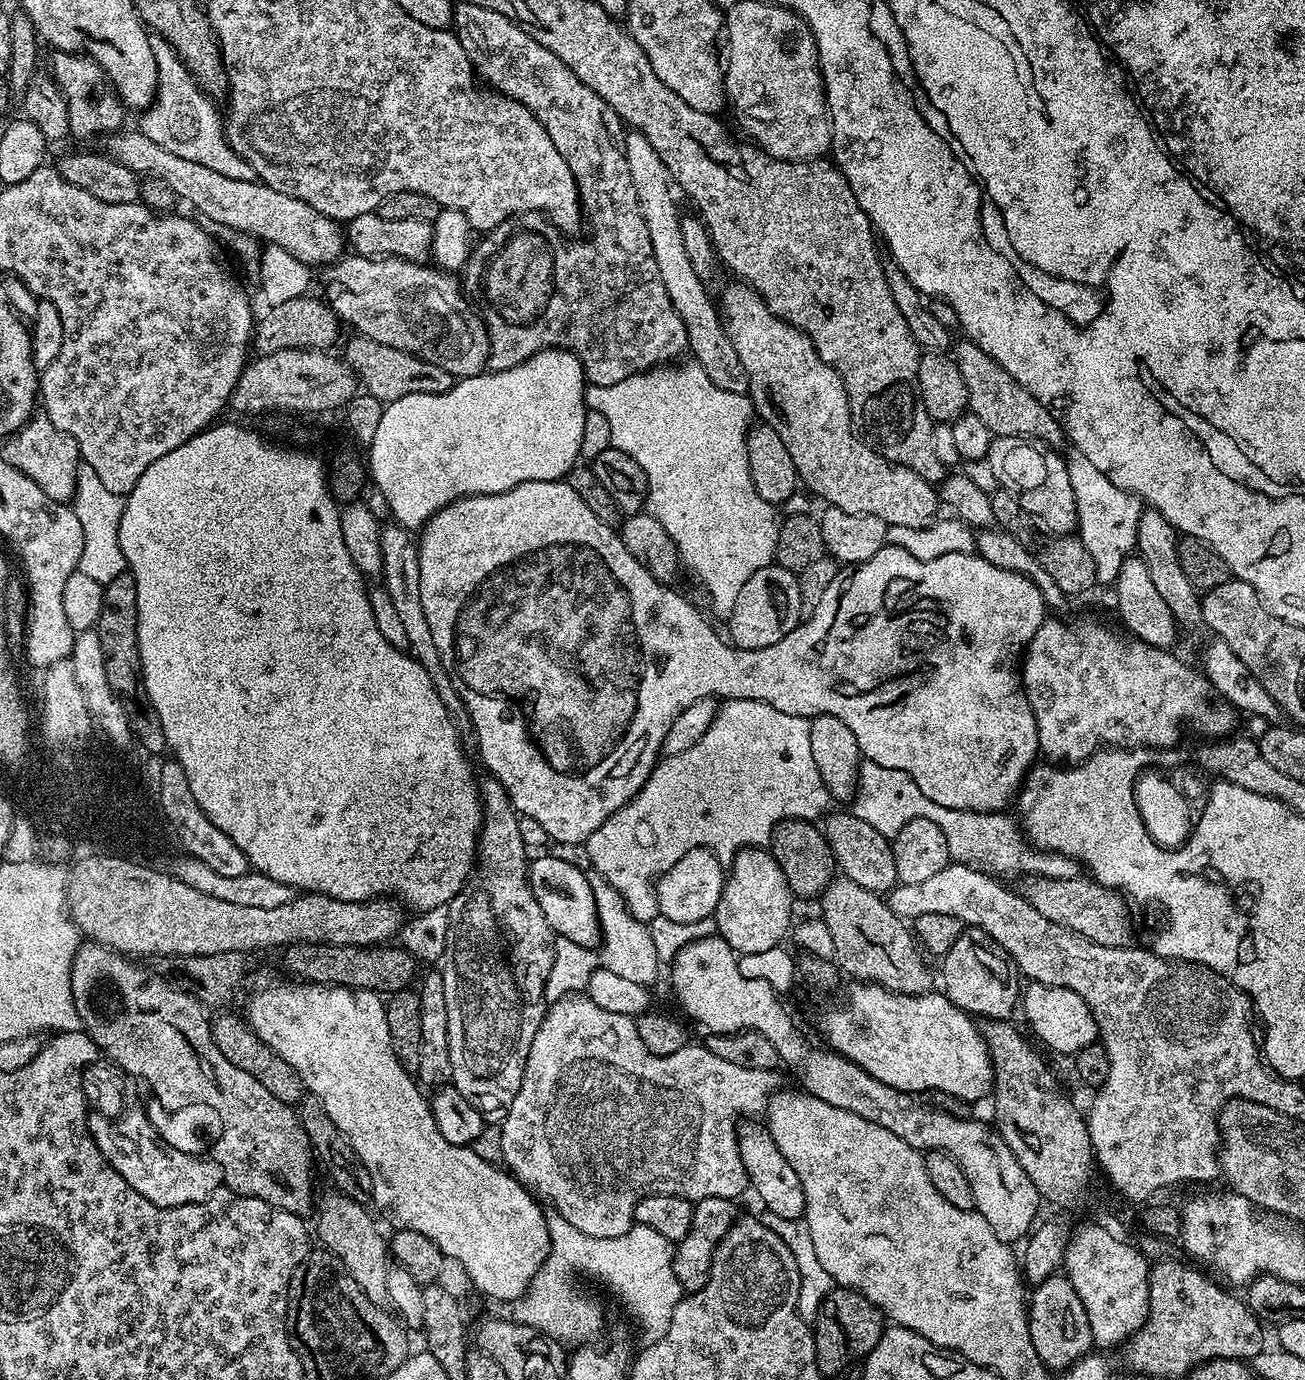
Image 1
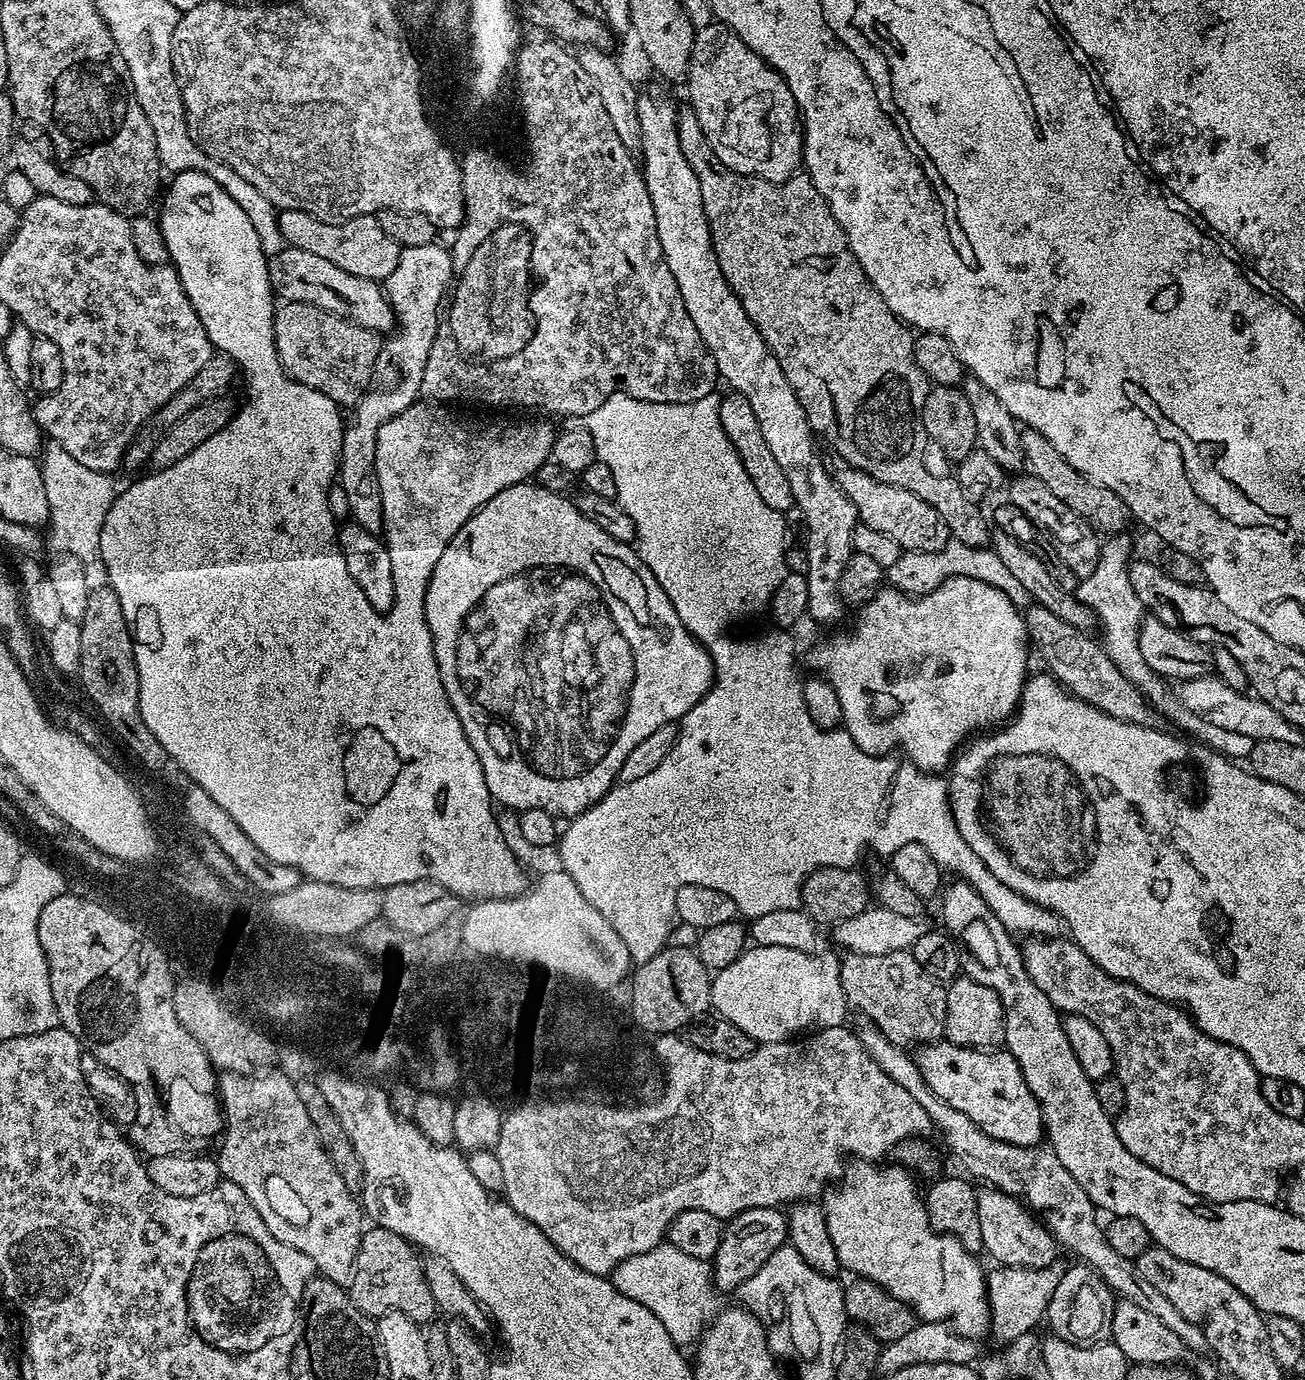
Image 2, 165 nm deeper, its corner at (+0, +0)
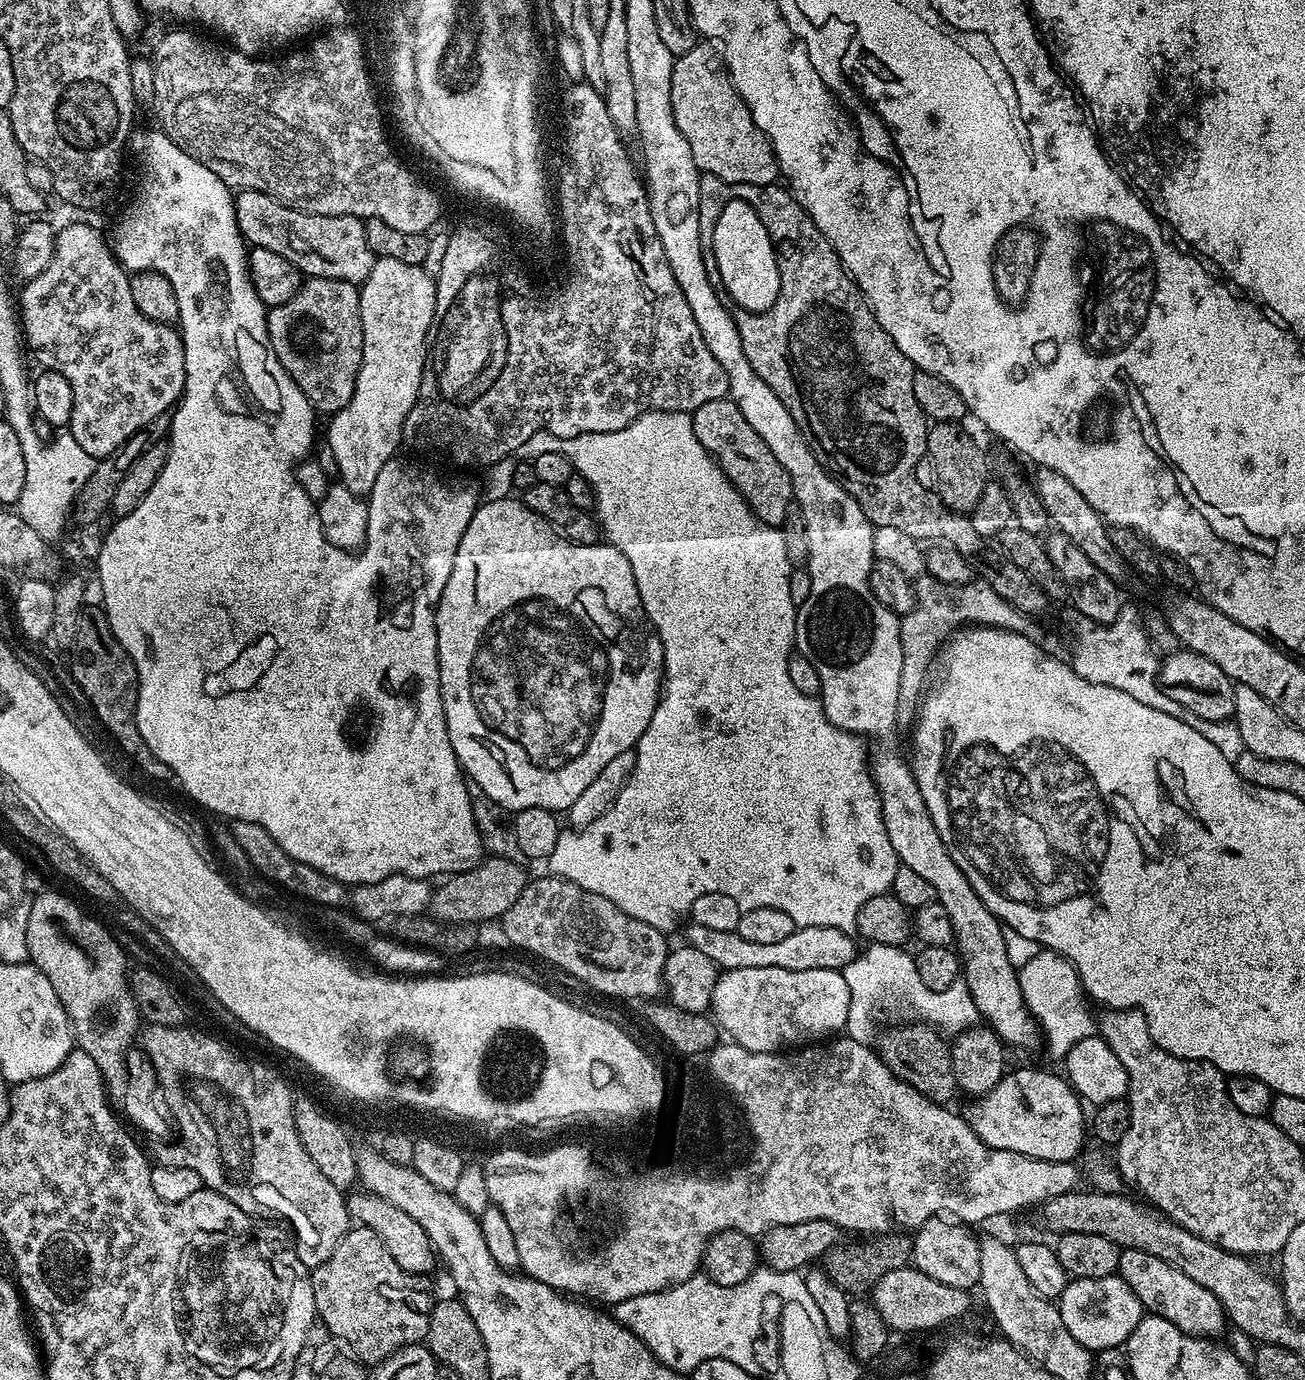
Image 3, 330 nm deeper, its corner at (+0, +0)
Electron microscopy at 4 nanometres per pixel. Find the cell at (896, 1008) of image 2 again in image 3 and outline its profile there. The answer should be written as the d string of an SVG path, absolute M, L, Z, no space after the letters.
M892 1026L879 1037L879 1044L878 1055L885 1066L927 1100L947 1105L948 1099L957 1095L952 1049L937 1029L931 1026Z

